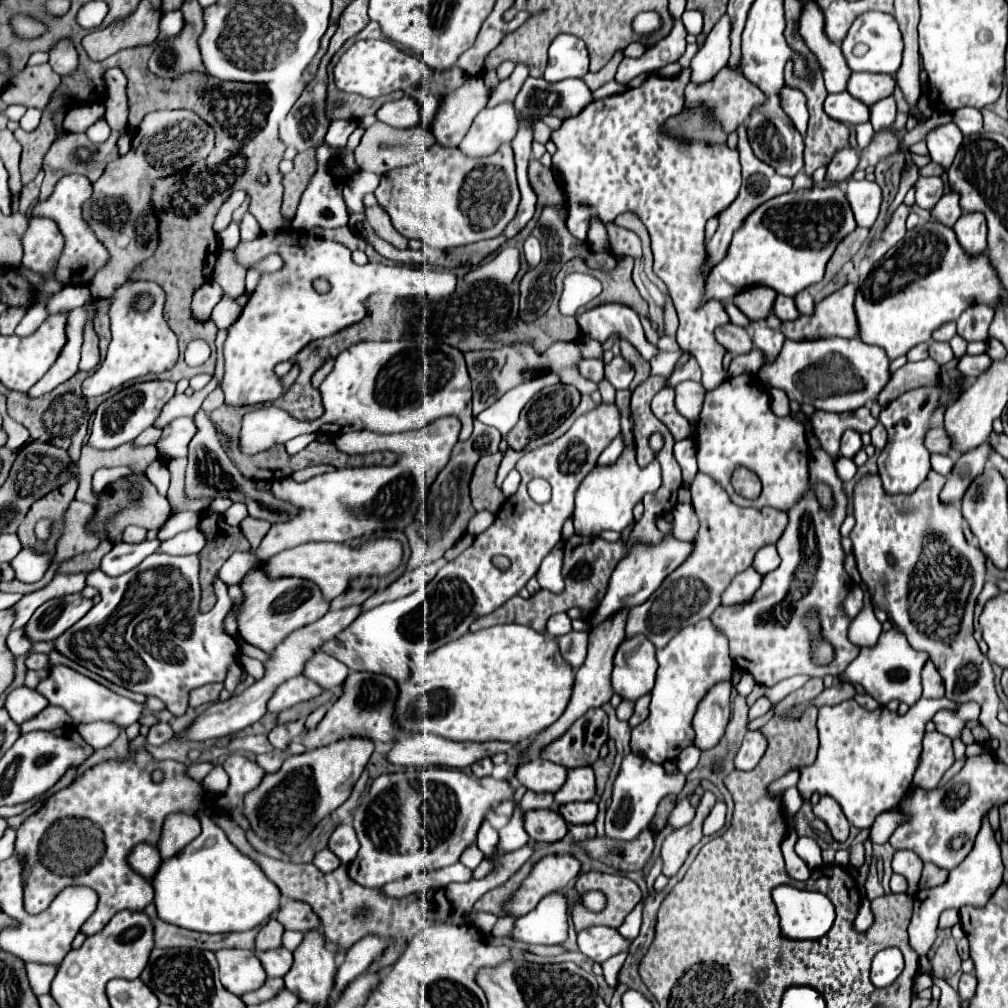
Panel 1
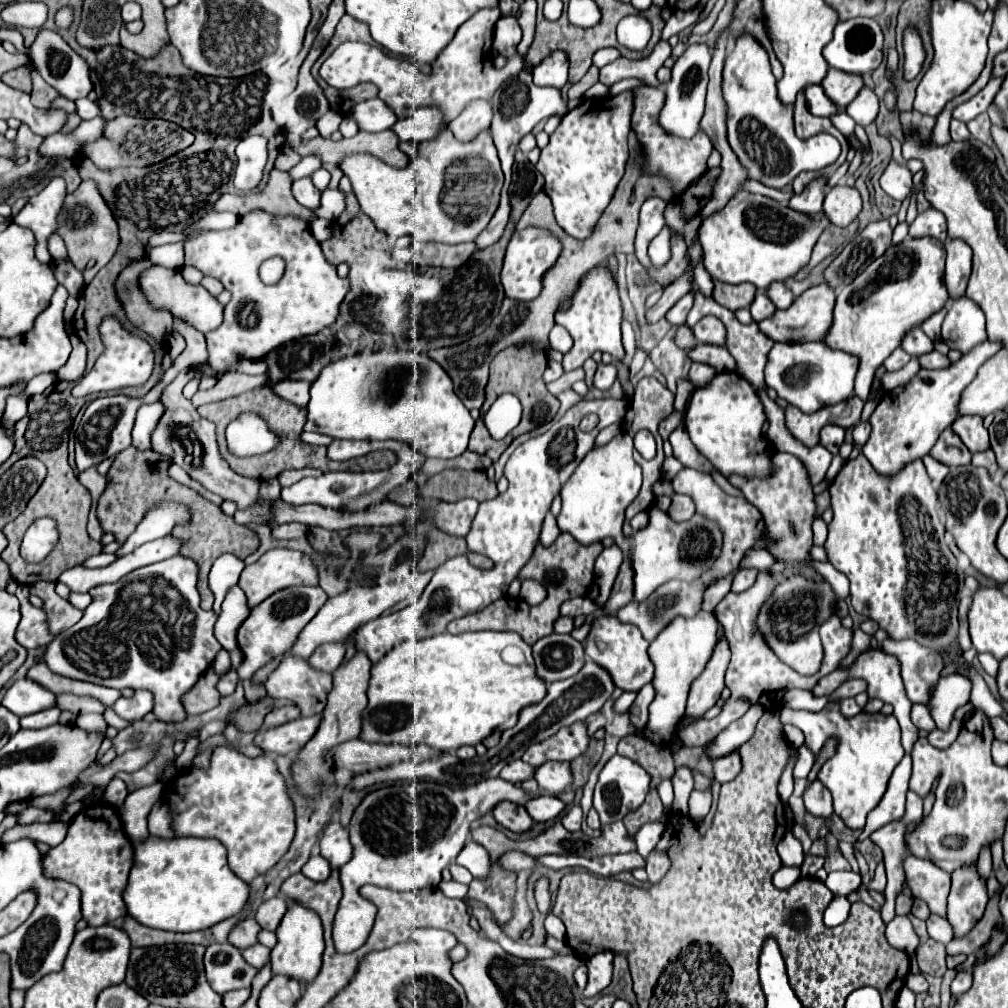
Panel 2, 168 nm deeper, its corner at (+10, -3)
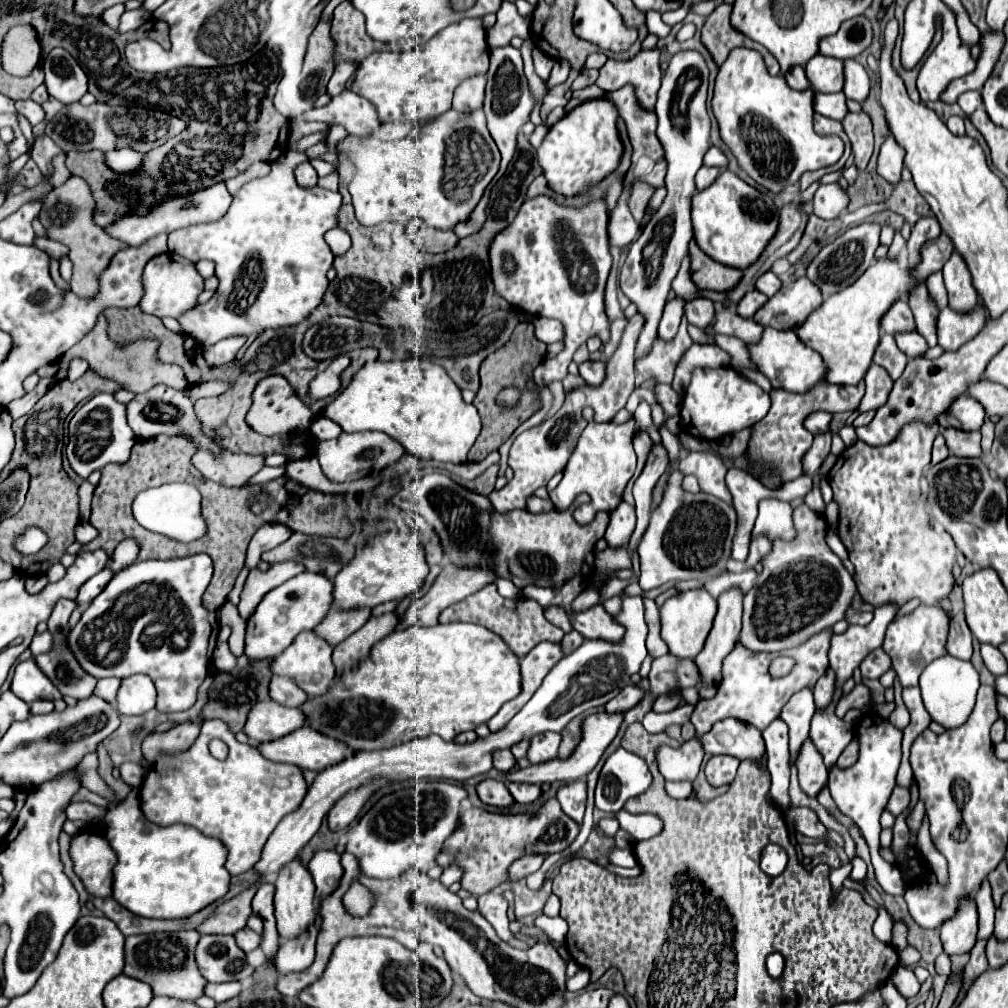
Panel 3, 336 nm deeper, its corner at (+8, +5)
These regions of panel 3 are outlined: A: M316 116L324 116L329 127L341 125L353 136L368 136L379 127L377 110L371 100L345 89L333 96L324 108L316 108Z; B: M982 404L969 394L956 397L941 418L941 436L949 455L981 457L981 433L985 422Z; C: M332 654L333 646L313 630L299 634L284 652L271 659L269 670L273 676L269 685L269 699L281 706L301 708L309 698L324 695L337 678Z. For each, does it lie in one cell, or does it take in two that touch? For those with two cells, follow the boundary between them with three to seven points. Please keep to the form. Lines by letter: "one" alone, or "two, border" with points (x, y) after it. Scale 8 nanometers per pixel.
A: one
B: two, border (942, 426), (957, 427), (966, 431), (979, 431)
C: two, border (273, 675), (279, 674), (291, 679), (309, 697)

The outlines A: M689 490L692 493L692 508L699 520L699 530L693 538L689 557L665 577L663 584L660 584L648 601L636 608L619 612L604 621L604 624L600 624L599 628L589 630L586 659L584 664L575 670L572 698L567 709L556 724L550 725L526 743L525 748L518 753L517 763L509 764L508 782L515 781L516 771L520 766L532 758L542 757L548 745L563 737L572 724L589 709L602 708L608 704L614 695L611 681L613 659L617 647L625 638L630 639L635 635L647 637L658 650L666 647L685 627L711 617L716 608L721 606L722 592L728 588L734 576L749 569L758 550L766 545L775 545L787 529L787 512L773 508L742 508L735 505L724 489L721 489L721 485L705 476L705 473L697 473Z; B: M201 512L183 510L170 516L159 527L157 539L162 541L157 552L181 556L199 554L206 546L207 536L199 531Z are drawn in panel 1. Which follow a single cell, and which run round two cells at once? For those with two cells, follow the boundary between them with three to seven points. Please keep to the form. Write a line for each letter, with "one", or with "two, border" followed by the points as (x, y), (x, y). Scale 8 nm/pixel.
A: two, border (626, 611), (626, 619), (624, 621), (625, 637)
B: two, border (198, 529), (195, 527), (189, 528), (162, 541)

